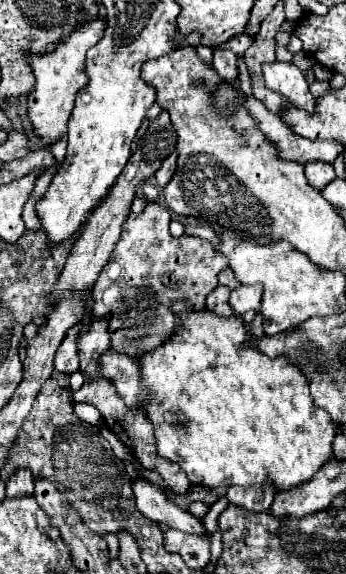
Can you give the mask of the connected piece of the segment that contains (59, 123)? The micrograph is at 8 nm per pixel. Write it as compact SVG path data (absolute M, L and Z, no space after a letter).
M96 18L86 22L84 26L76 28L70 38L66 38L62 44L56 46L56 50L48 56L32 56L28 62L32 66L32 72L36 76L36 86L30 90L30 102L28 102L28 116L34 124L36 134L42 136L44 144L52 144L66 132L66 124L70 118L70 112L74 108L74 96L76 92L88 82L84 76L84 58L86 52L104 36L106 24Z

